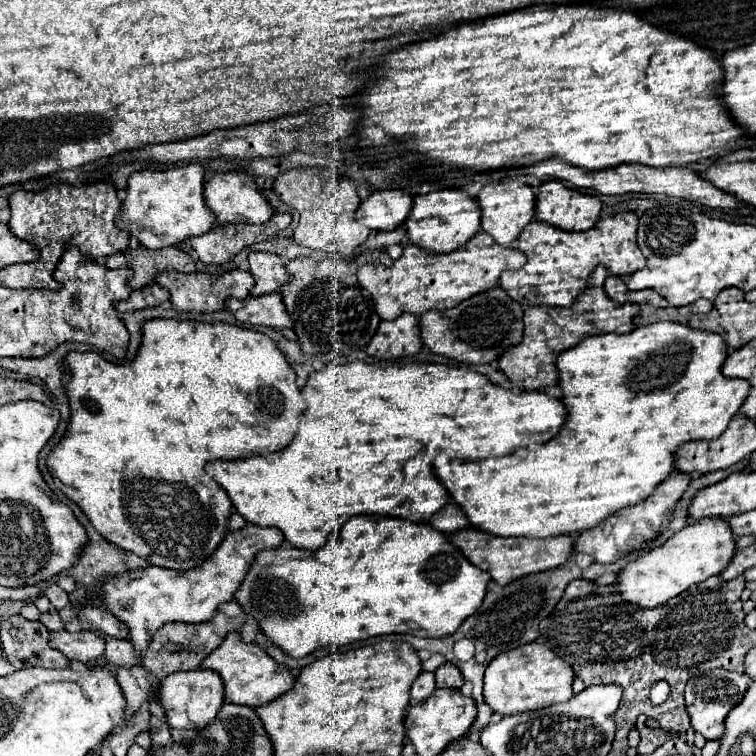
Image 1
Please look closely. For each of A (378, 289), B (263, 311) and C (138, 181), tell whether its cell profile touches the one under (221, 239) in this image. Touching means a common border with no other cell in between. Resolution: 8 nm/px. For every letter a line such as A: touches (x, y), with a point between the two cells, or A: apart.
A: apart
B: apart
C: touches (203, 233)

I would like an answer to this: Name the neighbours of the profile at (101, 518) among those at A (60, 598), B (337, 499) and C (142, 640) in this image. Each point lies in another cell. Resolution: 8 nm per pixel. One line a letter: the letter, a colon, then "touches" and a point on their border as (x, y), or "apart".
A: apart
B: touches (253, 455)
C: touches (192, 567)

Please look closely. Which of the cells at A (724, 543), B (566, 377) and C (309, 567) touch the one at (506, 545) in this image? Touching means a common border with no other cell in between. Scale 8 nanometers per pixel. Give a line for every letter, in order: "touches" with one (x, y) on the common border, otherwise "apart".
A: apart
B: touches (516, 536)
C: touches (467, 558)

